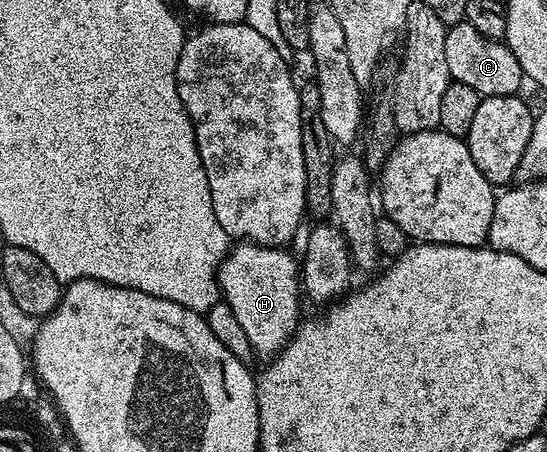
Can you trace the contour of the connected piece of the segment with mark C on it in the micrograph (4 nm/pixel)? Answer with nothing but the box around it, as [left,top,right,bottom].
[445,21,523,98]

